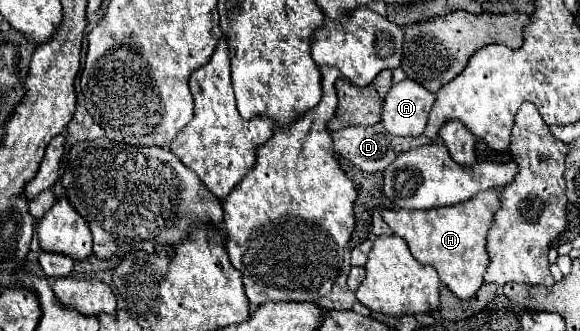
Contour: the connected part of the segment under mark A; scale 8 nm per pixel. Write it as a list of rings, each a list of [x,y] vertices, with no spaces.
[[[406,79],[392,85],[382,105],[382,125],[390,135],[418,137],[422,135],[428,111],[434,105],[434,95],[422,85]]]

